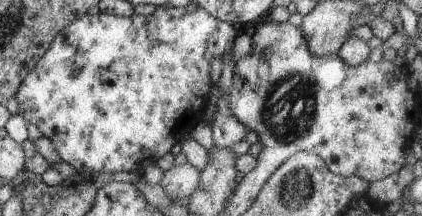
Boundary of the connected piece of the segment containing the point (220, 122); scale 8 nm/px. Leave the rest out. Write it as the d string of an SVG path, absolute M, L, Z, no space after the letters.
M220 90L218 96L216 104L218 110L215 114L215 121L210 126L212 137L215 146L230 149L235 143L245 139L250 130L231 113L228 97Z

